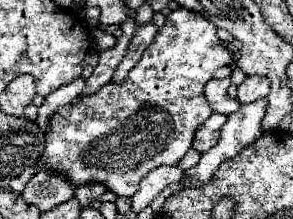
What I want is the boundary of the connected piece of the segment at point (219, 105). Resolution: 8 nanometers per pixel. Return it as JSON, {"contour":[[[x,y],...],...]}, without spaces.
{"contour":[[[230,76],[222,79],[211,79],[206,86],[204,86],[204,96],[210,104],[210,108],[214,112],[220,112],[220,114],[232,114],[240,108],[240,102],[236,102],[234,98],[228,96],[228,86],[232,84]]]}

